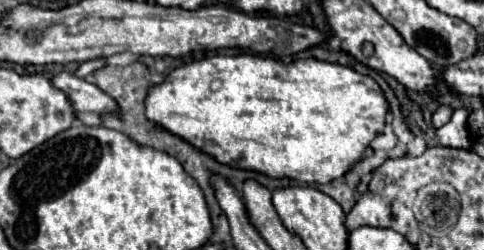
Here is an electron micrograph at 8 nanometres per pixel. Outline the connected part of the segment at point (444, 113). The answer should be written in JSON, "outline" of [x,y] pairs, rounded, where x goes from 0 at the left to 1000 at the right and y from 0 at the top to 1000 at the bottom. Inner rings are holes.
{"outline":[[[913,424],[913,432],[905,432],[905,440],[893,456],[893,488],[897,488],[901,512],[909,512],[913,496],[921,496],[921,488],[930,480],[930,464],[934,464],[934,432]]]}

